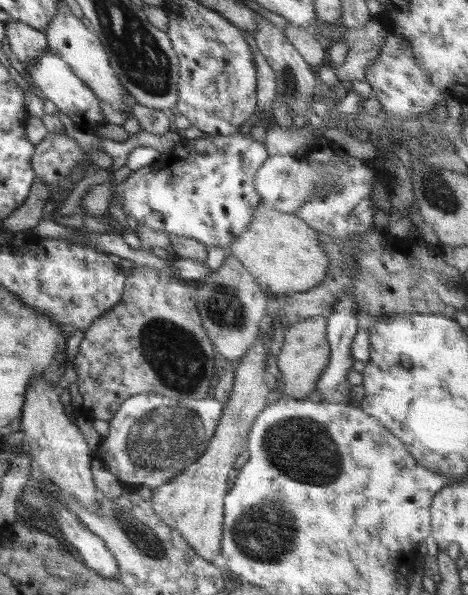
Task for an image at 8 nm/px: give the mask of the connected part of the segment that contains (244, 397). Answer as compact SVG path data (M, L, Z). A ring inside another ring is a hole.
M279 310L272 323L261 331L257 341L238 360L240 364L235 370L234 387L230 398L224 403L222 418L206 451L182 473L155 488L149 501L158 519L174 532L178 531L184 537L184 541L206 561L220 560L223 500L228 493L228 473L232 471L236 458L246 451L247 436L254 419L274 400L272 389L267 382L269 375L265 371L265 360L268 353L276 355L282 332L285 330L280 323L280 314L282 313Z

